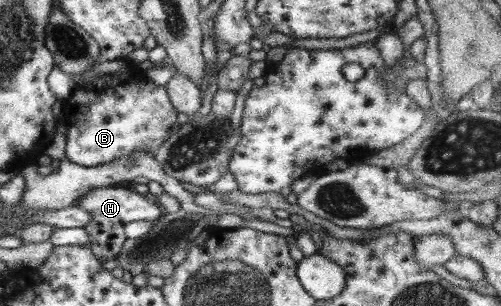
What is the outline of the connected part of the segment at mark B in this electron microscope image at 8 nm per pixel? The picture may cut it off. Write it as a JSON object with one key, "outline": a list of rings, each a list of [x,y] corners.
{"outline":[[[125,61],[126,65],[119,71],[100,76],[91,75],[95,64],[86,67],[80,73],[84,87],[62,100],[60,120],[67,126],[65,155],[68,161],[98,167],[130,157],[136,151],[155,153],[177,124],[179,112],[172,106],[166,87],[150,83],[139,65]]]}

